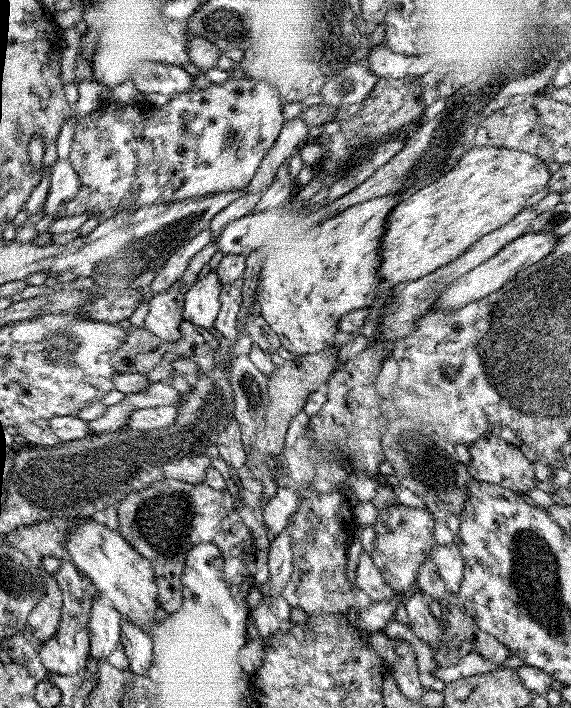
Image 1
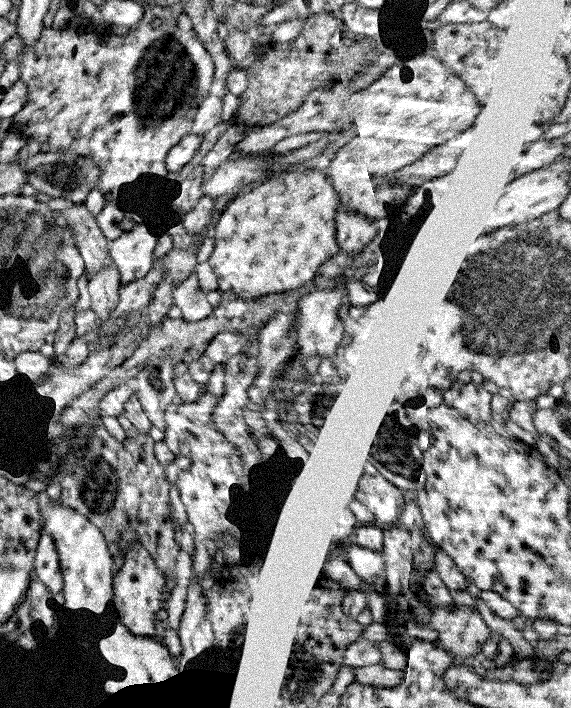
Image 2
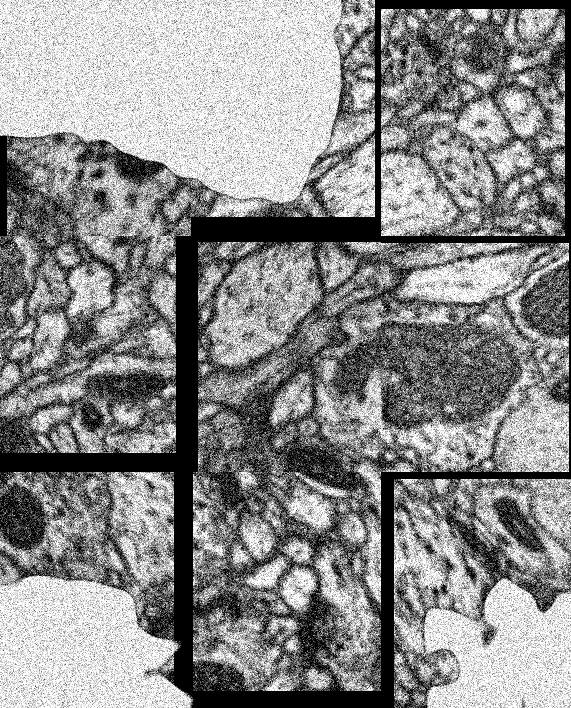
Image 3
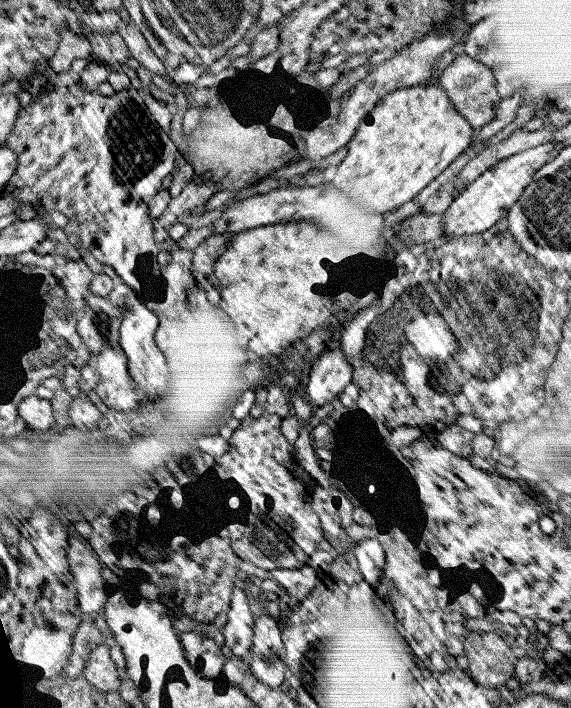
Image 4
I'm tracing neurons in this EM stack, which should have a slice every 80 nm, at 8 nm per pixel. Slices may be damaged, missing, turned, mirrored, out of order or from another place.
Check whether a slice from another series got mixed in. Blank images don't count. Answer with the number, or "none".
none

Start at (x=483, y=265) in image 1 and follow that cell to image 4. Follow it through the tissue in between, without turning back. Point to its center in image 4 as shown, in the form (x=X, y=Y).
(x=486, y=201)

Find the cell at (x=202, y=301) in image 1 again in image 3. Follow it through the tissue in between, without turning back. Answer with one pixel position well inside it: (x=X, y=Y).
(x=92, y=282)

